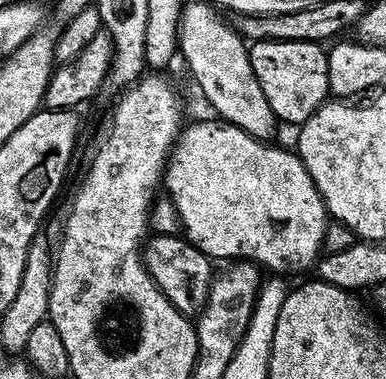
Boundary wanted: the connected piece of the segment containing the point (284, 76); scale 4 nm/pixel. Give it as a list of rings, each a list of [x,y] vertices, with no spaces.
[[[255,40],[249,47],[253,73],[281,123],[300,126],[329,97],[327,51],[312,41]]]

